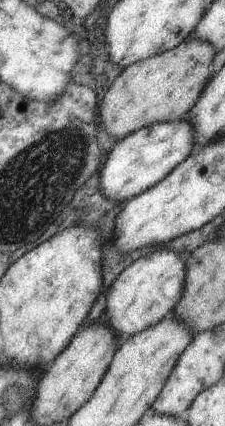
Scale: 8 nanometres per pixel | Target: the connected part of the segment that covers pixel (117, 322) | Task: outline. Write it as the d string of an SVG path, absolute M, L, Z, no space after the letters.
M159 249L127 265L107 289L102 315L105 325L124 339L156 325L169 315L183 293L185 256L170 249Z

